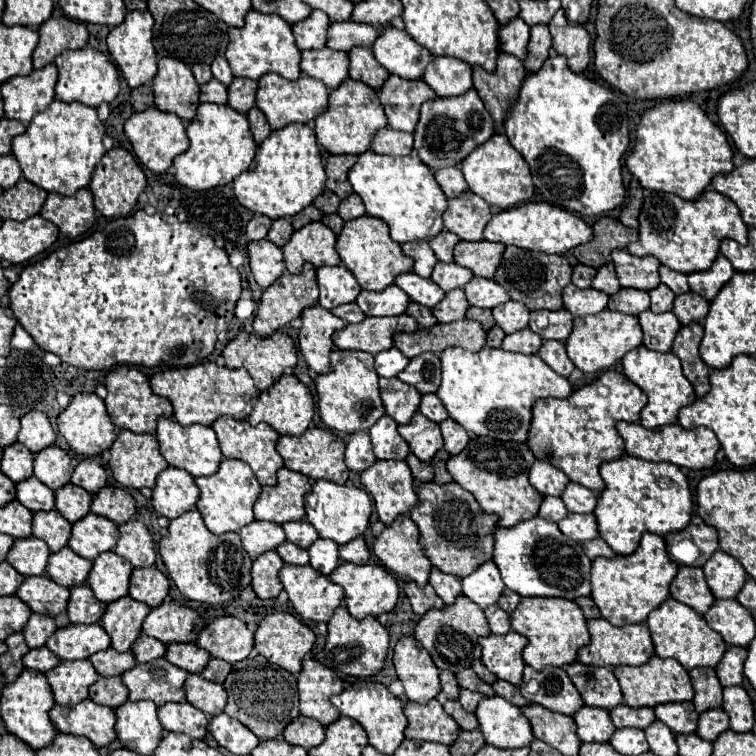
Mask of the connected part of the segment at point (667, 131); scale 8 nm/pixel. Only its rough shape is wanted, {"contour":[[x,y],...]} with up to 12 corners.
{"contour":[[695,102],[641,116],[627,168],[697,200],[733,170],[727,134]]}

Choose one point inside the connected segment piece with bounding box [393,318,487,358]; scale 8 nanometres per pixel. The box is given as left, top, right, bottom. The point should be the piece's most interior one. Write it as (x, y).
(468, 334)

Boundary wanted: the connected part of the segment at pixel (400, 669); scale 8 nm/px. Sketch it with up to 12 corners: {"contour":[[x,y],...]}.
{"contour":[[403,636],[393,664],[411,702],[441,692],[441,670],[415,638]]}

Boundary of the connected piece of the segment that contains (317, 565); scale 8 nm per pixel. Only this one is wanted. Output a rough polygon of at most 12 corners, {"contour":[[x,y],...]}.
{"contour":[[333,540],[311,544],[309,564],[329,576],[339,566],[339,546]]}

